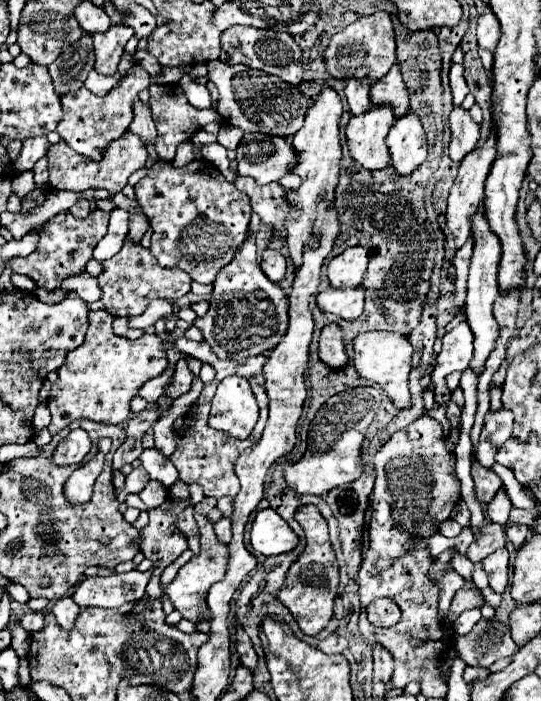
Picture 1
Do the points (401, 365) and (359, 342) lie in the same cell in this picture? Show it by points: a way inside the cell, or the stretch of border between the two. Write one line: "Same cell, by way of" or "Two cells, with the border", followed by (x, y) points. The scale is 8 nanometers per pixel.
Same cell, by way of (379, 359)

